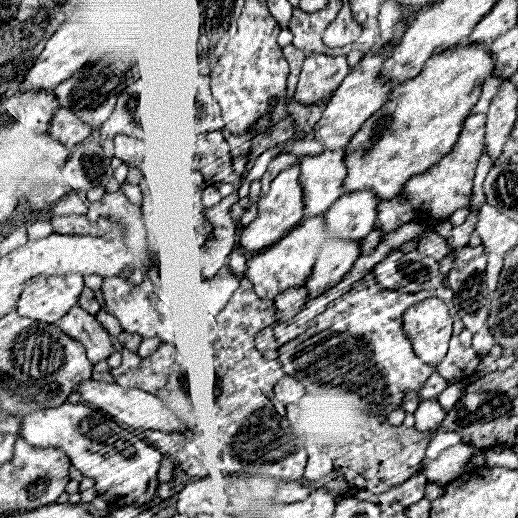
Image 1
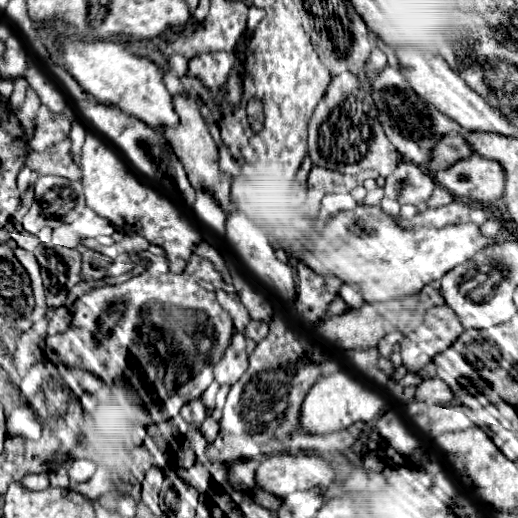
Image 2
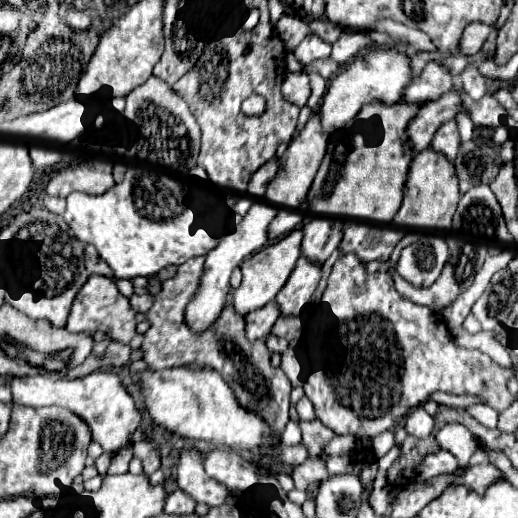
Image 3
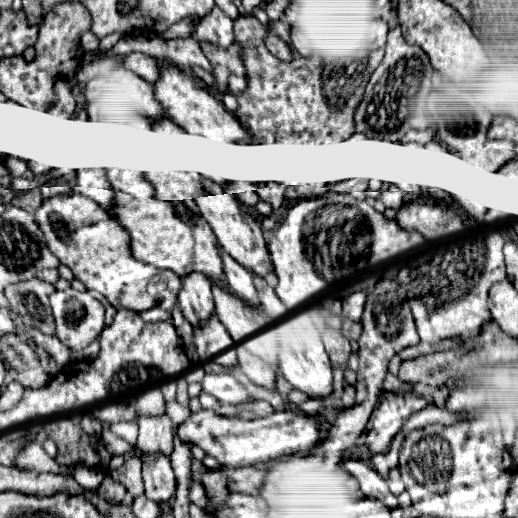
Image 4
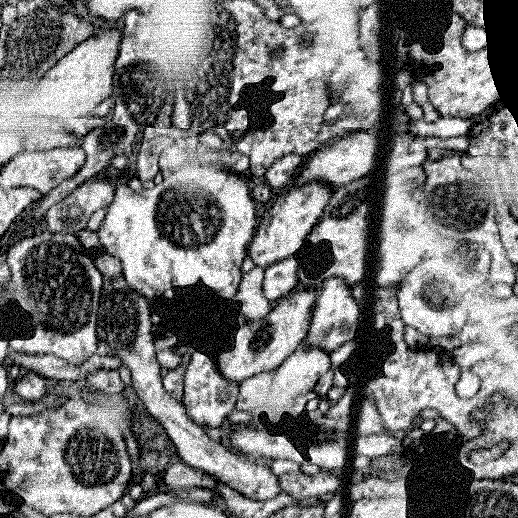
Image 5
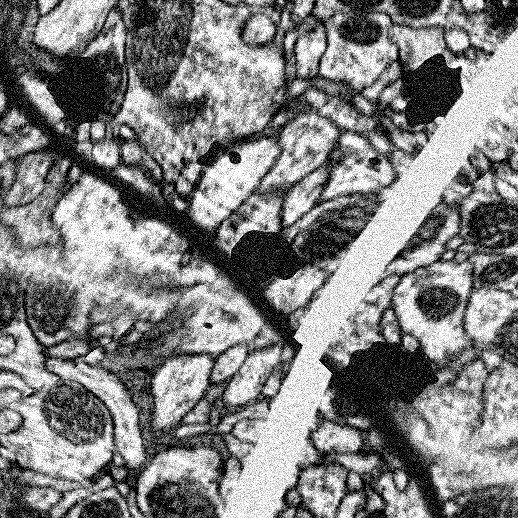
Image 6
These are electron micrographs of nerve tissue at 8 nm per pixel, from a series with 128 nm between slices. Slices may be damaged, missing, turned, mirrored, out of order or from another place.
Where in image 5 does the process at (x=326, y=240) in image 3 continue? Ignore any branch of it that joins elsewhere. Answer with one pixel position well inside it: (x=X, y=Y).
(x=335, y=320)

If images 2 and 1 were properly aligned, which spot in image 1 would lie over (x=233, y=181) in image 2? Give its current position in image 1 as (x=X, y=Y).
(x=288, y=151)

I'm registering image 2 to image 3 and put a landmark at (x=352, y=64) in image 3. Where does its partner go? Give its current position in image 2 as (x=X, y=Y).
(x=161, y=79)

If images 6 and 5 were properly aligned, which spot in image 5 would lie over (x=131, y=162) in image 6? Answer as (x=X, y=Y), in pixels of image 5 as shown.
(x=207, y=156)

